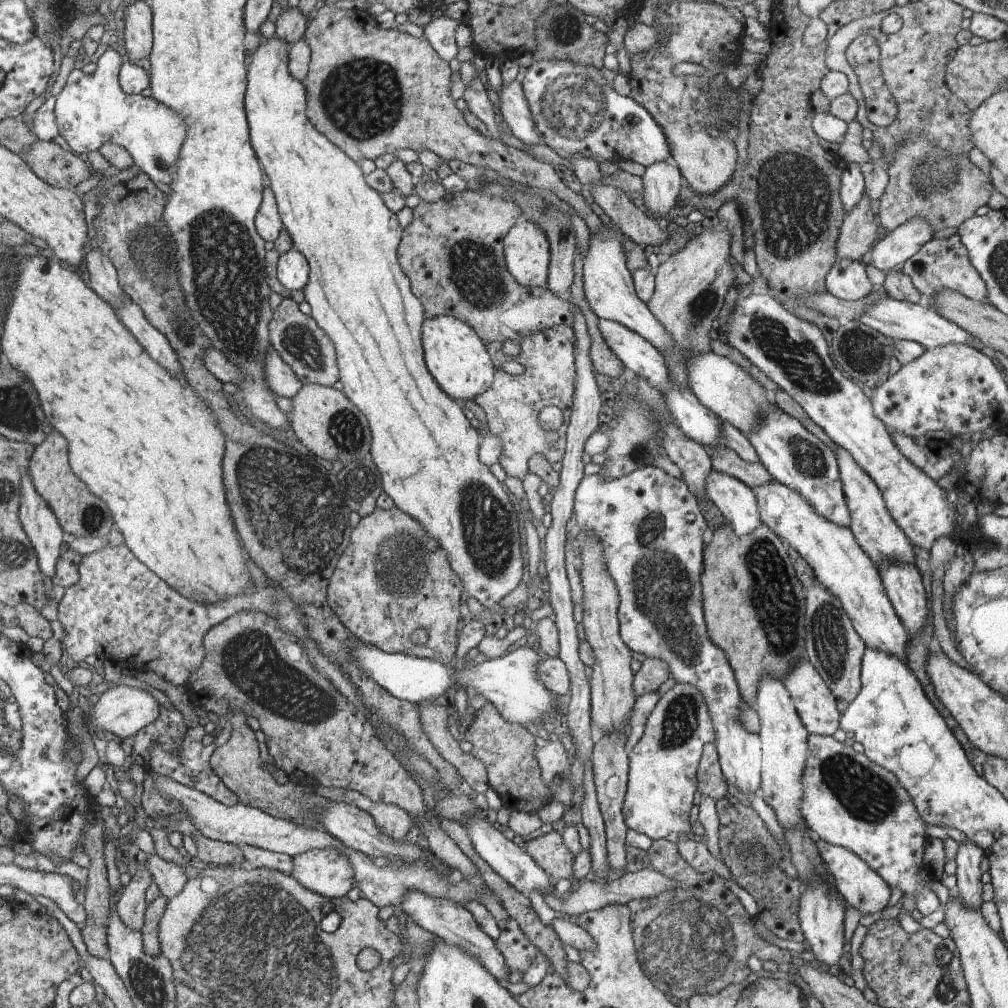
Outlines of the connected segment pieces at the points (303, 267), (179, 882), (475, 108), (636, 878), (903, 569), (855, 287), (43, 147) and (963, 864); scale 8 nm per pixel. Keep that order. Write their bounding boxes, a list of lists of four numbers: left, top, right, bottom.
[[277,248,310,290],[145,855,188,899],[463,76,500,139],[544,868,677,916],[879,561,928,634],[825,259,874,302],[21,139,90,189],[955,838,985,909]]

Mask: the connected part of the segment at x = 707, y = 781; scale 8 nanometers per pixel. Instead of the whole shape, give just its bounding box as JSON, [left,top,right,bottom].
[697,742,729,801]

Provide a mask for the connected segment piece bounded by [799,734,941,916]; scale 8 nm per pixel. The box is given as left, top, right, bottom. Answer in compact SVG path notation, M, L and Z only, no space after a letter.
M809 734L807 743L807 759L801 778L802 794L799 807L802 820L812 830L813 836L847 848L863 858L890 887L900 888L904 894L914 896L916 906L923 916L938 910L941 906L940 899L923 881L926 874L921 867L928 841L925 834L927 823L918 814L908 791L904 790L900 781L889 770L878 766L865 753L846 746L832 735Z

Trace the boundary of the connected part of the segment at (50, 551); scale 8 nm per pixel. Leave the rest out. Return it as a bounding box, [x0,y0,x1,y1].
[20,472,64,578]

